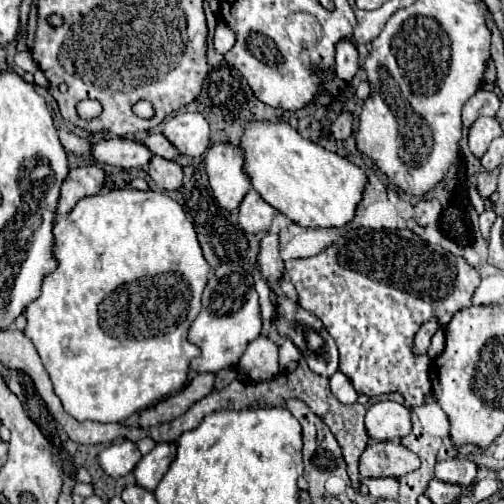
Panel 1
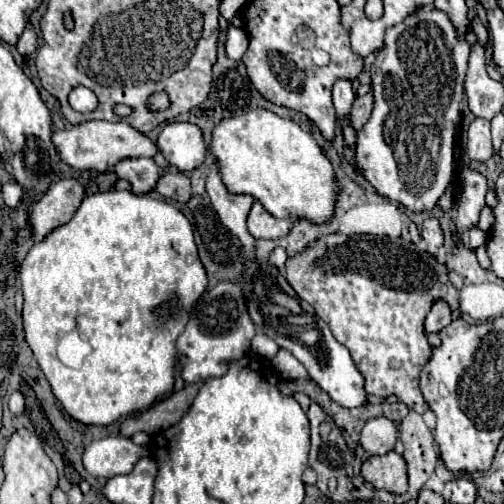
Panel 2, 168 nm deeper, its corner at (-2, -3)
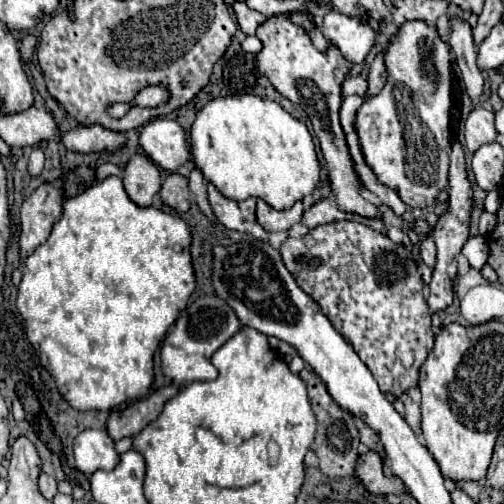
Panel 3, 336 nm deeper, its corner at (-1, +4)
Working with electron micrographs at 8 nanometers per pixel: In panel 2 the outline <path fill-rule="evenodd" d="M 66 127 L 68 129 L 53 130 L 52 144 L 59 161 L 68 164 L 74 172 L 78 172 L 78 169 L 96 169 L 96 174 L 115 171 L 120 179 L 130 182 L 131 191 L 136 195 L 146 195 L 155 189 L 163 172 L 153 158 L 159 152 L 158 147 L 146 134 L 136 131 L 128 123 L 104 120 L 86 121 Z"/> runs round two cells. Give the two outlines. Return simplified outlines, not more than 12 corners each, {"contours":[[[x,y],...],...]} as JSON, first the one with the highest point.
{"contours":[[[125,122],[53,130],[59,161],[96,174],[153,158],[155,141]],[[126,158],[115,173],[132,193],[155,189],[163,172],[154,158]]]}

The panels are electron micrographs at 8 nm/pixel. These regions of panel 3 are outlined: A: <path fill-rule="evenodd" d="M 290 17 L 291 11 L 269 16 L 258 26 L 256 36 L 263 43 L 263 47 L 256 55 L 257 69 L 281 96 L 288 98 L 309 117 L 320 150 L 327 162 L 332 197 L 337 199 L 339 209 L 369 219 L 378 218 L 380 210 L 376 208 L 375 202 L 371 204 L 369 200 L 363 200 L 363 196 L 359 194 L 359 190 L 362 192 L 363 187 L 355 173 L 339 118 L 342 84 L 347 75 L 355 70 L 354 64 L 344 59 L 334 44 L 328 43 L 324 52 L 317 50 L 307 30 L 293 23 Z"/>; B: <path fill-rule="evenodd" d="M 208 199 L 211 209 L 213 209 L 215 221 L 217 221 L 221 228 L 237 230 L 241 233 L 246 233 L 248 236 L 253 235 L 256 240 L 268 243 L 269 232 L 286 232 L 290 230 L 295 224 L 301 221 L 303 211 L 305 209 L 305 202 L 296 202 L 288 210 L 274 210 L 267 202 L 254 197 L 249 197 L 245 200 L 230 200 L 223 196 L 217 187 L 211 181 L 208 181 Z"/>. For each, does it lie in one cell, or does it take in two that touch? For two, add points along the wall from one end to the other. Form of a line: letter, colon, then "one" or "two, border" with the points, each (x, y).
A: one
B: two, border (258, 199), (254, 211), (255, 220), (268, 233)

